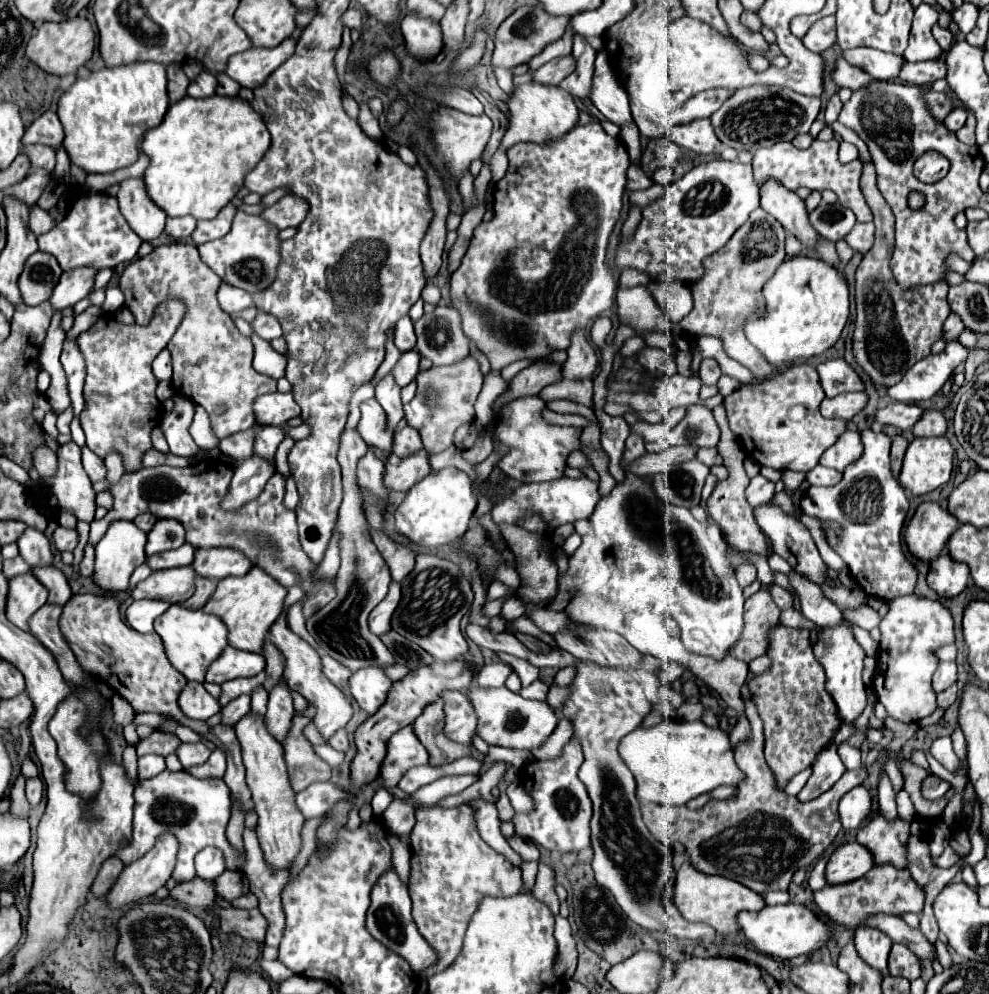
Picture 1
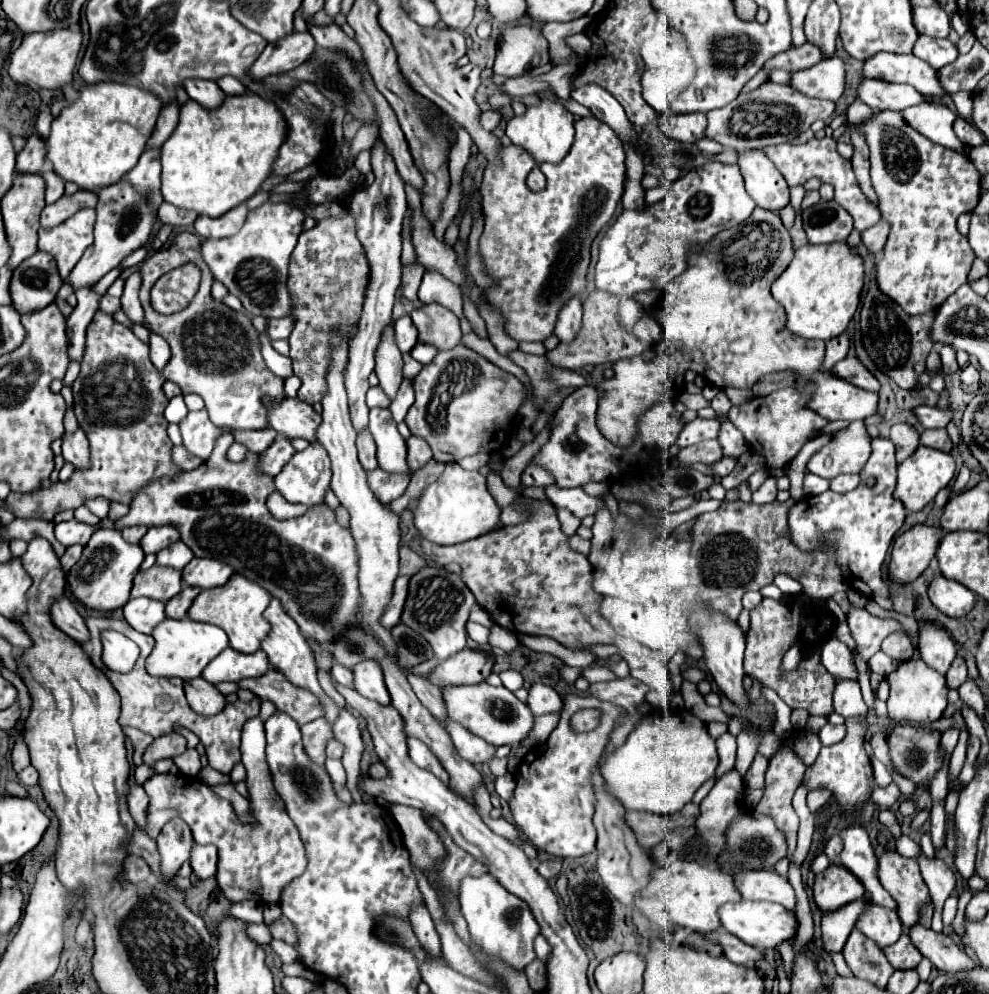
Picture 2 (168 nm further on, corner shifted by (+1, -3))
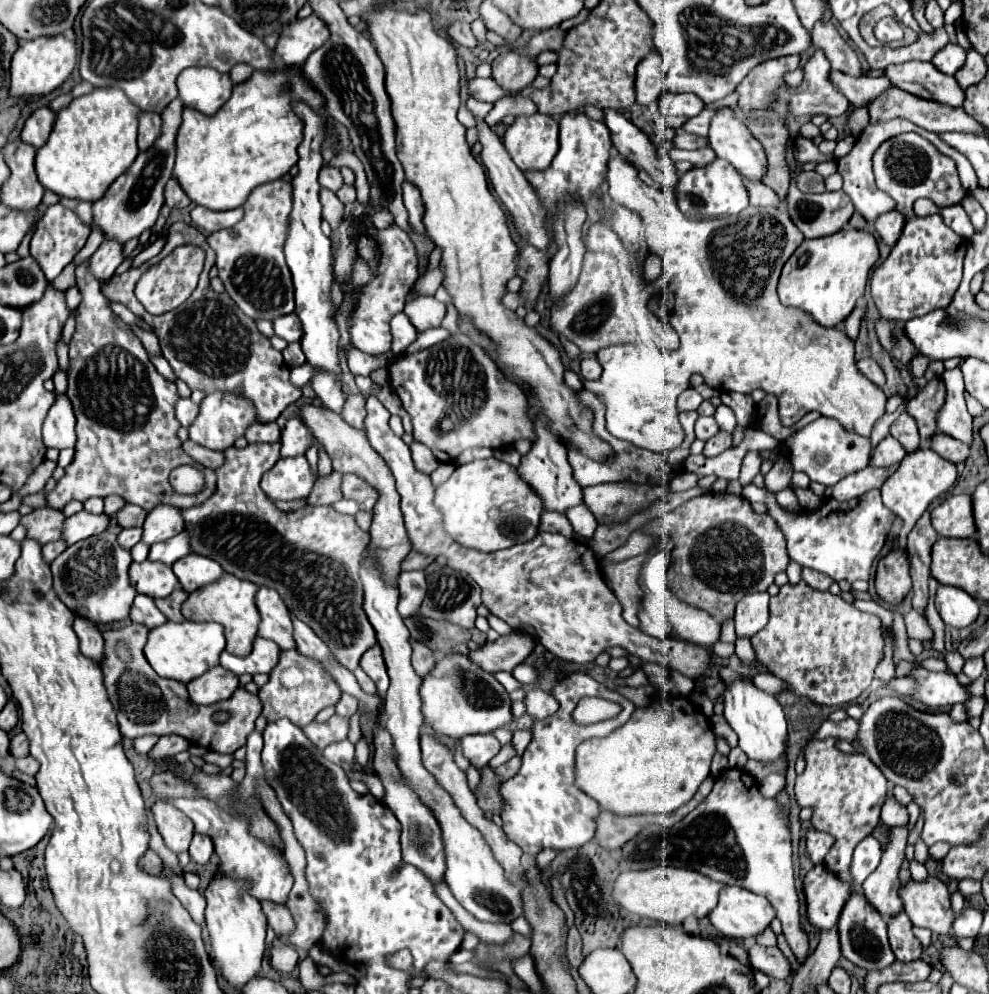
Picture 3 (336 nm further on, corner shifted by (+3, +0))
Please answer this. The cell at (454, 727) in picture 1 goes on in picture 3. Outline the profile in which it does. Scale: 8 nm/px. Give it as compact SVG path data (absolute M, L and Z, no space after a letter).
M494 734L464 736L462 738L462 750L464 750L464 756L470 760L472 766L482 768L498 754L500 742L494 738Z

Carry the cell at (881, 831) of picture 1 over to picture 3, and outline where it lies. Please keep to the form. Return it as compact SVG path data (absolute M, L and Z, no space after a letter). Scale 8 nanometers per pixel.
M928 878L924 884L912 880L902 886L900 896L912 924L930 928L936 934L950 934L956 914L950 908L950 892L942 880Z

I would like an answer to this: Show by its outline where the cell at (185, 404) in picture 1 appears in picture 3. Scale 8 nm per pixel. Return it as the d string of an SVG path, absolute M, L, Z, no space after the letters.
M214 392L208 394L200 404L200 414L196 422L190 426L190 438L210 450L226 450L234 444L236 438L244 436L246 426L254 424L254 404L250 398L242 398L238 392Z

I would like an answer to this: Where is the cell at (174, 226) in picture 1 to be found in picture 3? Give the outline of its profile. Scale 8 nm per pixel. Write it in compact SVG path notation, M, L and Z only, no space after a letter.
M170 178L170 182L166 184L166 206L170 208L186 208L190 204L190 198L186 196L186 192L182 190L182 186L178 184L176 178Z

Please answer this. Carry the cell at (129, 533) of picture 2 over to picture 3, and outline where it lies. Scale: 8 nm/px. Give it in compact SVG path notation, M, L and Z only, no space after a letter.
M124 528L118 536L118 544L126 550L130 550L134 544L138 544L142 538L142 528Z

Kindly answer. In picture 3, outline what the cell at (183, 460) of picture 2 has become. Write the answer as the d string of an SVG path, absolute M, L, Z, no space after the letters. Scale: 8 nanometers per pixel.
M186 440L182 446L184 446L184 452L188 456L192 456L196 462L204 464L206 468L214 470L224 463L224 454L221 451L210 450L206 446L198 446L192 440Z

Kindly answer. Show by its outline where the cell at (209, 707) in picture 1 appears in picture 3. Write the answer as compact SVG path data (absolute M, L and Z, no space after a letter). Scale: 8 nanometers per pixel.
M214 666L206 674L188 682L190 700L194 704L214 704L218 700L226 700L238 688L238 676L230 674L230 670L222 670L222 666Z

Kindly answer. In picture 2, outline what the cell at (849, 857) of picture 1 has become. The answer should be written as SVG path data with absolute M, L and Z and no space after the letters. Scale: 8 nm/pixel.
M830 863L826 871L816 875L814 901L822 911L838 909L860 899L860 895L864 895L864 887L840 863Z

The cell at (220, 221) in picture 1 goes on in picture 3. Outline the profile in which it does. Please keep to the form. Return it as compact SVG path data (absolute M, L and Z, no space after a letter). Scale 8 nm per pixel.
M194 206L190 212L192 224L206 234L212 234L222 228L230 228L236 222L240 222L242 216L244 216L242 208L234 208L234 210L226 210L226 212L212 212L204 206Z

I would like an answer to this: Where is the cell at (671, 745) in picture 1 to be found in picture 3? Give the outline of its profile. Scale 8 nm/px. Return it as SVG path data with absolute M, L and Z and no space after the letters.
M672 698L666 702L654 702L644 708L636 708L630 720L614 730L606 738L590 738L578 746L576 752L576 786L594 798L600 808L620 814L672 814L686 804L698 786L710 774L710 762L716 752L716 734L710 720L690 698Z

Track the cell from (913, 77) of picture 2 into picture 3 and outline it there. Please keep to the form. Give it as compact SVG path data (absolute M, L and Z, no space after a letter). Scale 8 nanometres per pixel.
M906 62L898 66L888 66L886 76L896 82L898 88L926 100L934 100L948 106L962 106L966 94L958 86L954 76L942 74L932 62Z

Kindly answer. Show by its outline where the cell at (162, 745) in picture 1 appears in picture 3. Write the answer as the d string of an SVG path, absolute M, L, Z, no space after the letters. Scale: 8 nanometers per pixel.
M162 736L160 740L158 740L158 744L152 748L152 752L150 752L150 756L154 758L154 760L162 760L162 758L166 758L166 756L174 756L174 754L178 754L178 752L184 752L184 750L188 750L190 748L190 742L186 740L186 738L182 738L182 736Z

